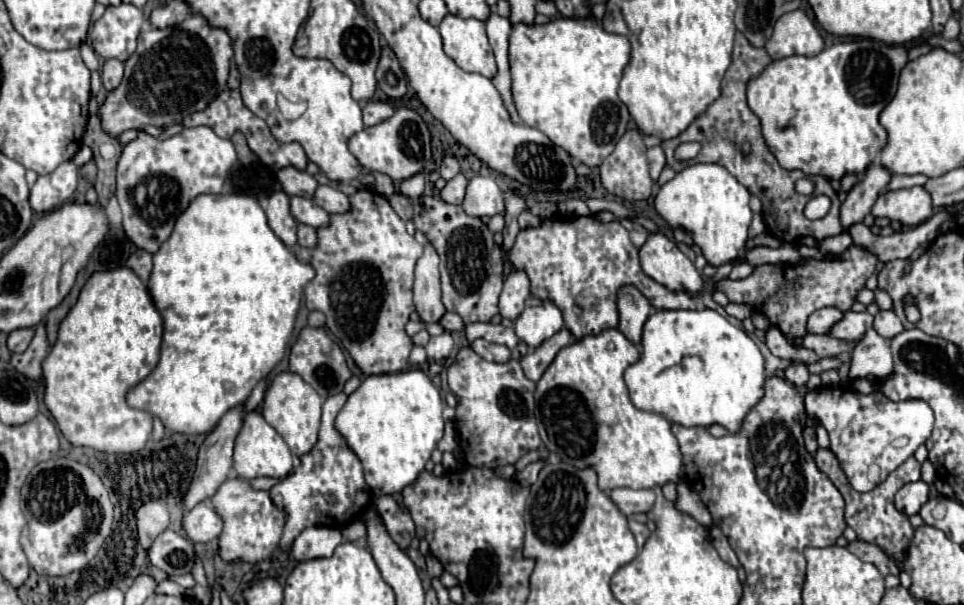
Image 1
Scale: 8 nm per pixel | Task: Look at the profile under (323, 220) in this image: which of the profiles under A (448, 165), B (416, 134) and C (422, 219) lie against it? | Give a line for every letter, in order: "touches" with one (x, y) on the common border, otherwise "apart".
A: apart
B: apart
C: apart

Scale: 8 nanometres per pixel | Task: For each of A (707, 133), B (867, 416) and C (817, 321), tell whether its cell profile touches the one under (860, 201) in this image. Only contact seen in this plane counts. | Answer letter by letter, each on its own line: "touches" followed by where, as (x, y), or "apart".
A: touches (839, 219)
B: apart
C: apart

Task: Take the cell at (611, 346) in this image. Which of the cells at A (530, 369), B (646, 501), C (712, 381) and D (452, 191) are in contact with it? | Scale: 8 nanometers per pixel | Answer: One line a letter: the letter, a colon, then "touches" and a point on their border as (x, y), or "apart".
A: touches (553, 359)
B: touches (632, 488)
C: touches (629, 393)
D: apart

